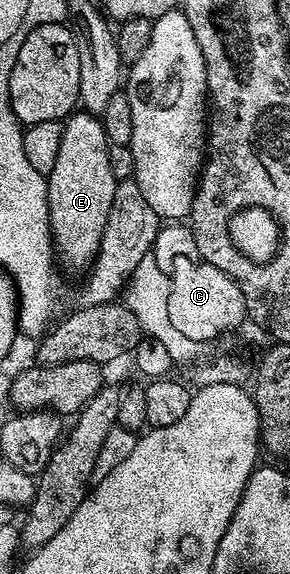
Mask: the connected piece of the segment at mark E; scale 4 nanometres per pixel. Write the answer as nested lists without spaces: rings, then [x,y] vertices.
[[[83,110],[73,111],[72,115],[63,121],[64,134],[62,147],[58,150],[58,158],[54,162],[54,170],[46,177],[48,181],[48,213],[52,227],[52,242],[59,263],[76,272],[91,269],[96,255],[100,253],[102,234],[108,225],[108,215],[114,202],[116,180],[110,170],[108,135],[104,129],[103,119],[99,115]]]

